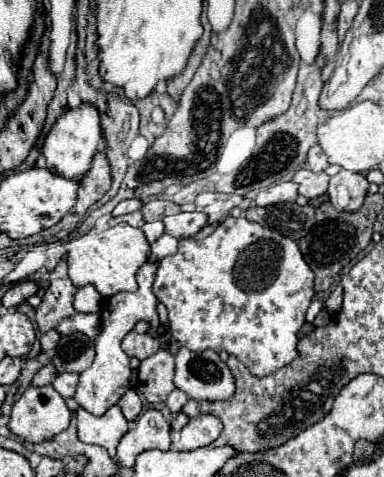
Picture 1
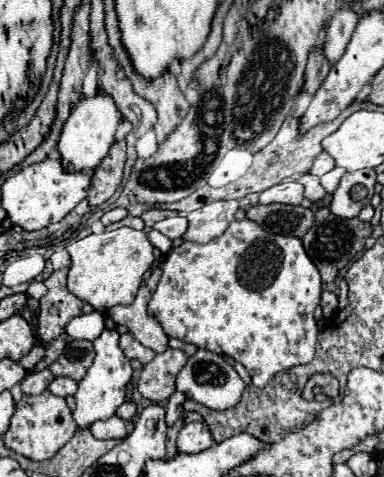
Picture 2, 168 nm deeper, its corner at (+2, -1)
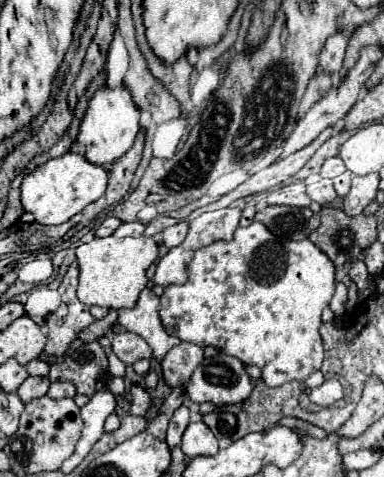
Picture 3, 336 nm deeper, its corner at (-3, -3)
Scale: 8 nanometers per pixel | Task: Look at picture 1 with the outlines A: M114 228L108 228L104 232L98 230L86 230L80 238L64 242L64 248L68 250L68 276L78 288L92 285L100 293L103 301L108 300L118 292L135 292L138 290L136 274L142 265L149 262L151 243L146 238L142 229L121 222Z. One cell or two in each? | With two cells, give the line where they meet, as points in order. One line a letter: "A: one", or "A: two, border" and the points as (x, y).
A: one

